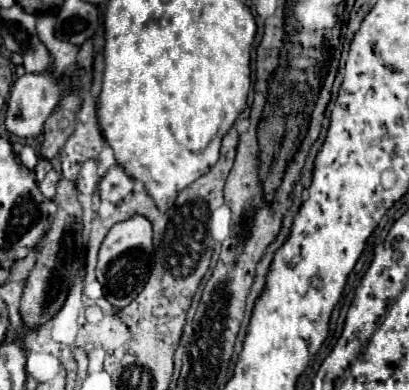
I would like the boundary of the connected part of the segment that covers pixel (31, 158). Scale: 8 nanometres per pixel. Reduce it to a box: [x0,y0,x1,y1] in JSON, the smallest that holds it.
[20,146,38,170]

